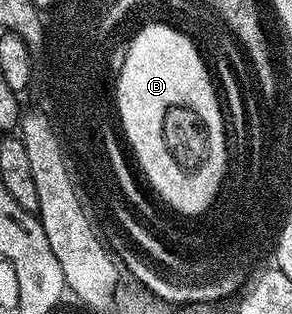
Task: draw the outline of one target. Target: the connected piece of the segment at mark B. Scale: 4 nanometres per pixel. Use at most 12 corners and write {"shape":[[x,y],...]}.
{"shape":[[167,28],[131,49],[122,104],[150,191],[180,217],[229,166],[208,61]]}

